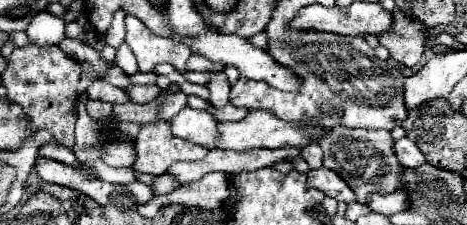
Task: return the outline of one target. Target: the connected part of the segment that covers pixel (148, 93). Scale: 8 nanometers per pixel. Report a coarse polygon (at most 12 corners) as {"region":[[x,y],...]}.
{"region":[[131,86],[125,92],[137,104],[159,96],[159,86]]}

